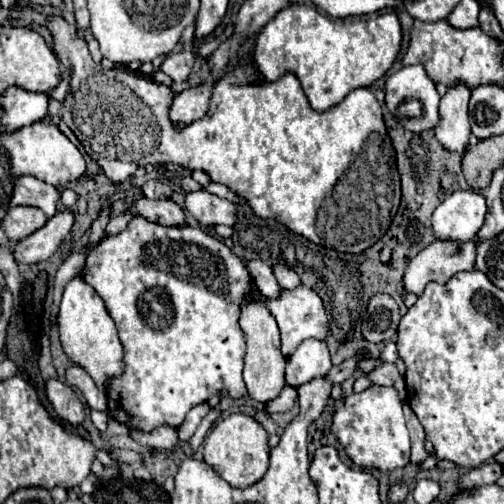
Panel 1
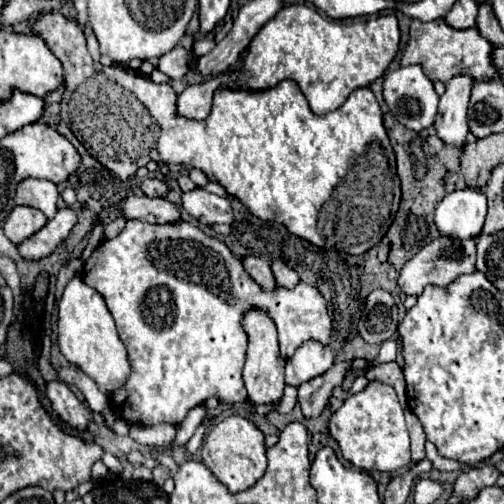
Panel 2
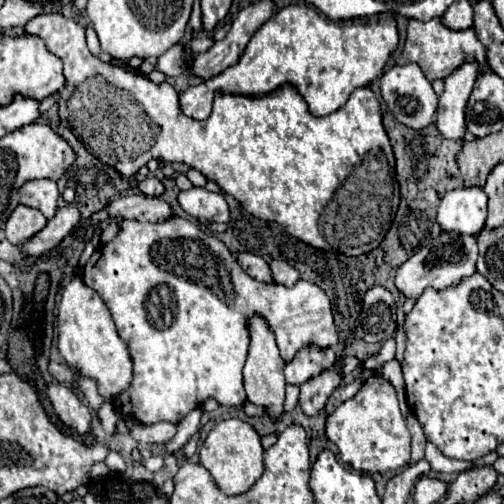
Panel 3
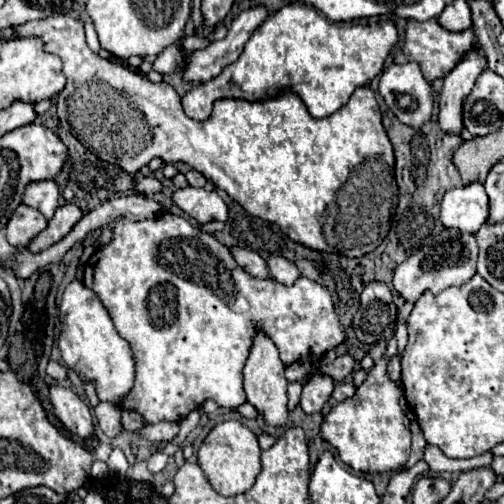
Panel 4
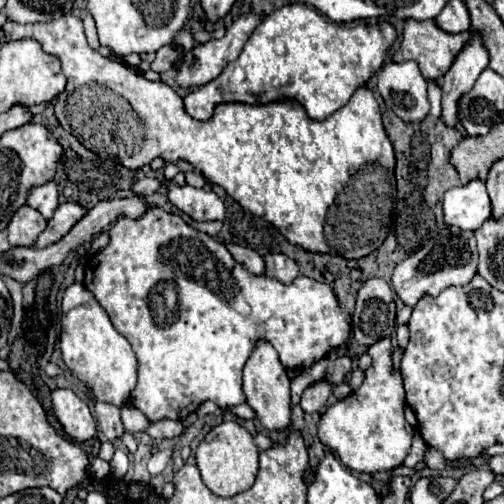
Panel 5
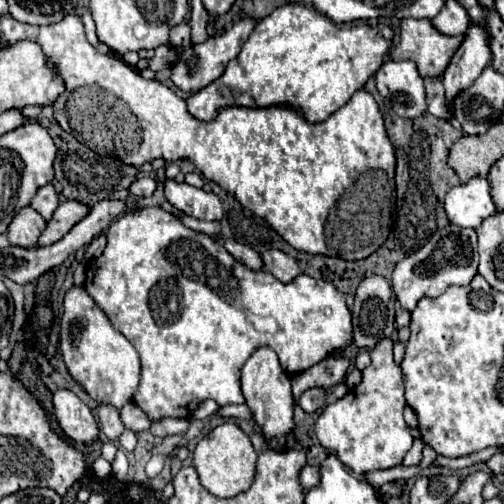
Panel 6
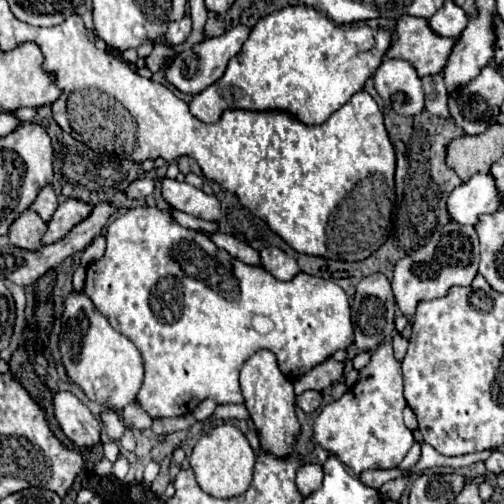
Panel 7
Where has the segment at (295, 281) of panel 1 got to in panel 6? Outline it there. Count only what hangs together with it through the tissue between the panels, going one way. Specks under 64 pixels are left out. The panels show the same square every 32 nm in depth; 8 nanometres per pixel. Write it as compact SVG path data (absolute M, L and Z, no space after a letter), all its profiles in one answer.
M276 248L262 252L262 262L264 262L264 270L276 276L280 282L290 282L300 274L296 260Z

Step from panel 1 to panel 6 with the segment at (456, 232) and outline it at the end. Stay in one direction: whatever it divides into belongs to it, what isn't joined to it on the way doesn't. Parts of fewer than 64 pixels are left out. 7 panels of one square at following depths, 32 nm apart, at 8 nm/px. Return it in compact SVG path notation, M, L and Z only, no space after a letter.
M474 176L466 184L452 188L446 194L444 208L452 224L462 228L478 228L486 216L496 212L488 178Z

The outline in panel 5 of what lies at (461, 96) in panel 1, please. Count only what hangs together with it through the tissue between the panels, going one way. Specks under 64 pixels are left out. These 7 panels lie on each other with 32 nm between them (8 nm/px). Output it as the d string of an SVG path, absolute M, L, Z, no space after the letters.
M476 30L472 32L472 40L458 52L456 60L452 62L452 68L442 78L442 120L448 126L456 124L456 112L458 112L458 98L468 92L480 72L488 66L488 52L484 52L484 44L480 44L480 36L476 36Z

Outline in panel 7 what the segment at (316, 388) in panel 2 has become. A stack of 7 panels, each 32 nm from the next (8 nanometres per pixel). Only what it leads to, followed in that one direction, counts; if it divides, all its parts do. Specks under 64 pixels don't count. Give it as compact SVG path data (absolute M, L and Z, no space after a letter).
M308 390L308 392L302 392L300 396L296 397L296 404L305 412L313 412L320 406L322 402L322 394L320 392L314 392L314 390Z

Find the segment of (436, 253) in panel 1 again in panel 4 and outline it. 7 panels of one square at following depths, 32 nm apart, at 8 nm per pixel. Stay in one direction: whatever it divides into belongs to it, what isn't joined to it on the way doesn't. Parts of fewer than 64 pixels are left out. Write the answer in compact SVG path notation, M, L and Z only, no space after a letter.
M444 228L434 242L426 244L408 260L396 266L392 286L406 302L416 304L416 300L424 292L438 294L450 286L466 284L476 274L476 260L478 260L478 246L476 246L474 234L460 232L458 228Z

